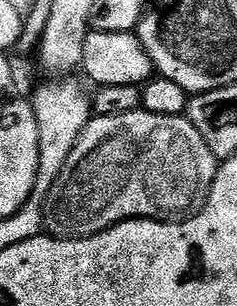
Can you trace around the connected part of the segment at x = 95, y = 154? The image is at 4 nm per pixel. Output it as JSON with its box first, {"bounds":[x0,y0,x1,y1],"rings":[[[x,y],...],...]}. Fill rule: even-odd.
{"bounds":[43,112,220,239],"rings":[[[138,112],[92,116],[47,196],[43,208],[43,228],[50,236],[56,239],[92,237],[123,221],[146,219],[178,223],[203,212],[215,177],[219,174],[220,158],[209,151],[209,143],[201,139],[201,131],[197,131],[186,116]]]}

